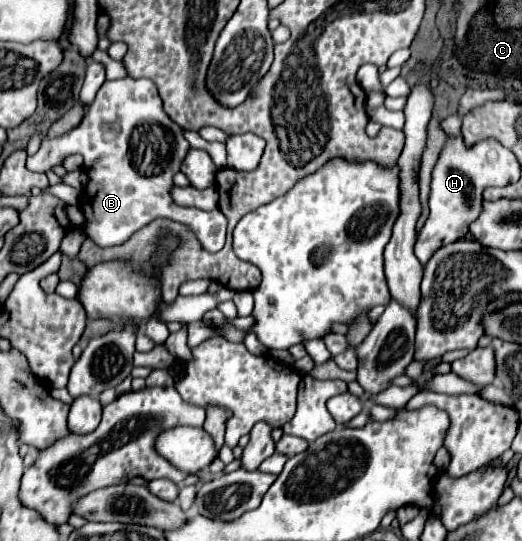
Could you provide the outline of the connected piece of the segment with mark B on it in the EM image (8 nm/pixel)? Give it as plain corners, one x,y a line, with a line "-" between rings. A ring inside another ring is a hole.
126,77
120,81
106,81
98,89
96,99
88,105
82,123
58,139
44,139
40,151
27,158
26,166
48,171
54,165
60,165
66,155
78,153
84,157
88,183
80,201
84,213
80,229
98,243
98,247
122,245
150,221
162,217
186,225
200,245
214,253
220,251
226,241
228,219
222,211
180,207
170,197
170,187
174,185
172,177
180,171
188,147
182,127
164,113
154,83
150,79

